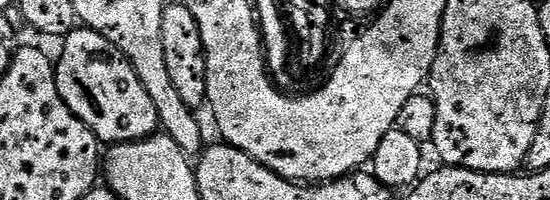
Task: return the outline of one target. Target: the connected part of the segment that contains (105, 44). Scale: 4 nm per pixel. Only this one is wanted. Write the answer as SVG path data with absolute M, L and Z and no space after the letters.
M74 29L64 36L61 60L56 60L57 88L65 104L97 134L102 144L134 143L158 130L157 109L137 70L107 37L98 31Z

